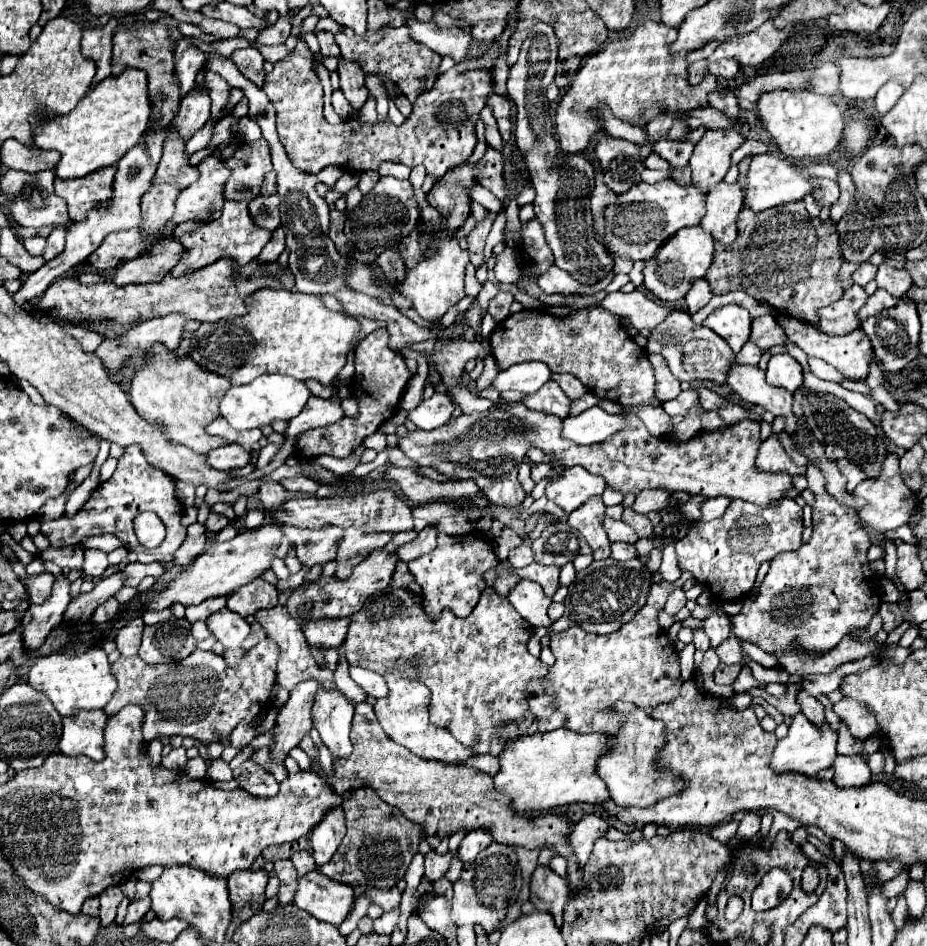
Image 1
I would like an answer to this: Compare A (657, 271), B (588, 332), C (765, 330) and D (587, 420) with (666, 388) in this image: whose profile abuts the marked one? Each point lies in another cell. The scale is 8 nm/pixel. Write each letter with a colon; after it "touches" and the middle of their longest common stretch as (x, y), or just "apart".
A: apart
B: touches (654, 379)
C: apart
D: apart

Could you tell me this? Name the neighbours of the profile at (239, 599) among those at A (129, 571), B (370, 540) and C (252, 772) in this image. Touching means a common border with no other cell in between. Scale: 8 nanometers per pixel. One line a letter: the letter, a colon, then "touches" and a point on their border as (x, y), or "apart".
A: apart
B: apart
C: apart

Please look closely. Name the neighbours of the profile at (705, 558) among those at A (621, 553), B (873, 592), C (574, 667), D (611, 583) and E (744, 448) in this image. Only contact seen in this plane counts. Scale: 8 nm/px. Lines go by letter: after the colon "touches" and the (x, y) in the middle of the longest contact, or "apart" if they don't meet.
A: apart
B: touches (787, 551)
C: touches (690, 572)
D: apart
E: touches (759, 505)

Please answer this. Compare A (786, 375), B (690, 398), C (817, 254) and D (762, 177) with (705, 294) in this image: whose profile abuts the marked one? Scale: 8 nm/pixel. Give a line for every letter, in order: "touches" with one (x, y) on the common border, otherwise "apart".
A: apart
B: apart
C: touches (709, 285)
D: apart

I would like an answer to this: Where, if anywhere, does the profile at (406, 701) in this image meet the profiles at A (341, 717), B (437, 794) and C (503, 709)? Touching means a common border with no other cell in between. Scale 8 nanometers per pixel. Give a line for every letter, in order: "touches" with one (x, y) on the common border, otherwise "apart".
A: apart
B: touches (405, 746)
C: touches (428, 709)

